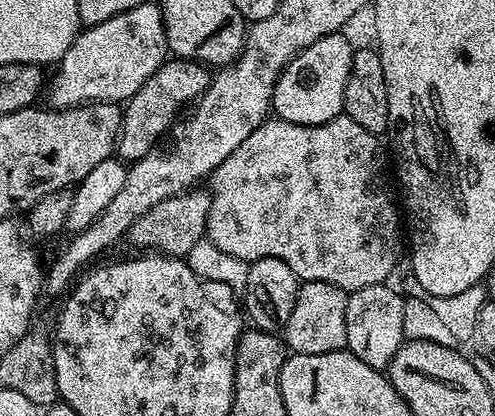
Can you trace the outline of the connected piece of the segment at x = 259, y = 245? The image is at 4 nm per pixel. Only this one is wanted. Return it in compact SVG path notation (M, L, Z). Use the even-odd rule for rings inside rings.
M276 116L270 117L262 126L255 128L223 164L214 170L211 175L211 208L209 209L209 225L207 227L208 241L217 249L230 254L232 258L238 258L244 262L254 262L260 258L278 258L283 260L291 268L291 272L297 274L298 279L306 282L326 282L335 284L340 290L352 292L368 286L380 286L385 278L397 266L397 257L401 254L401 242L403 246L403 218L399 213L399 206L393 203L389 195L389 186L385 183L385 158L381 155L381 146L378 135L367 132L367 128L359 128L355 120L338 116L324 122L321 126L300 126L284 122Z

